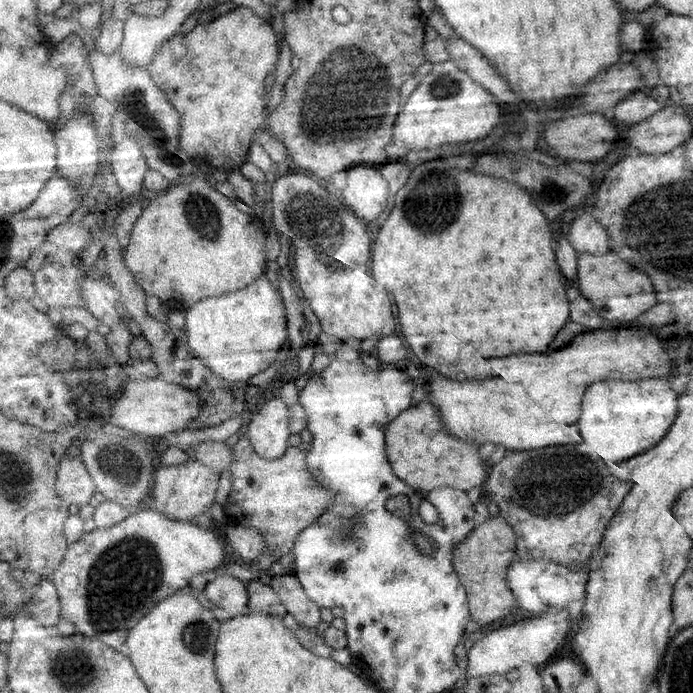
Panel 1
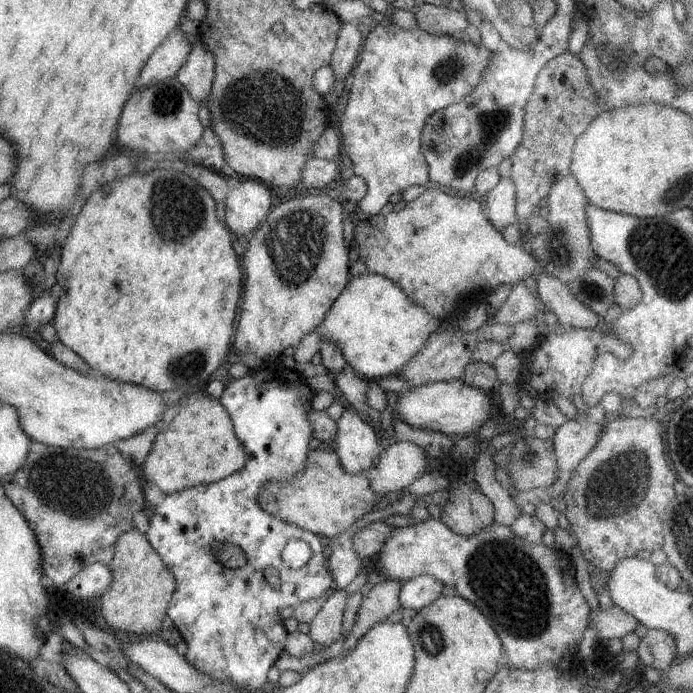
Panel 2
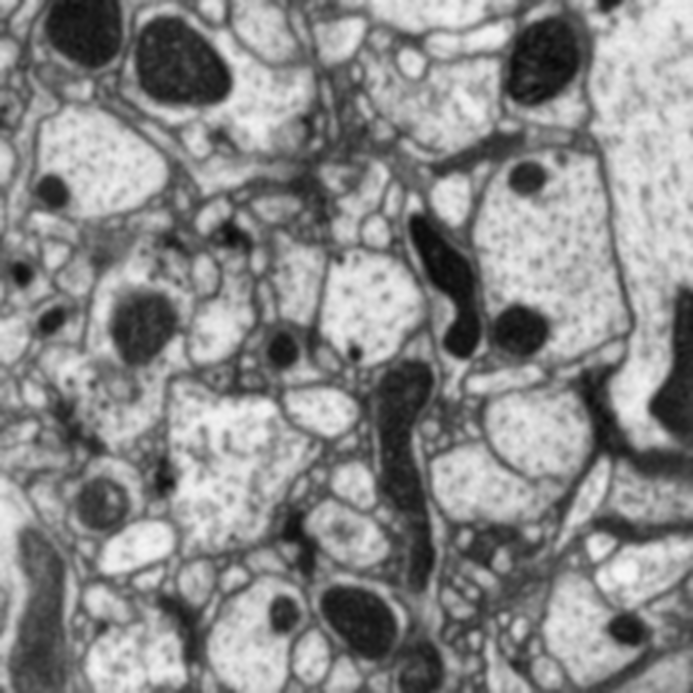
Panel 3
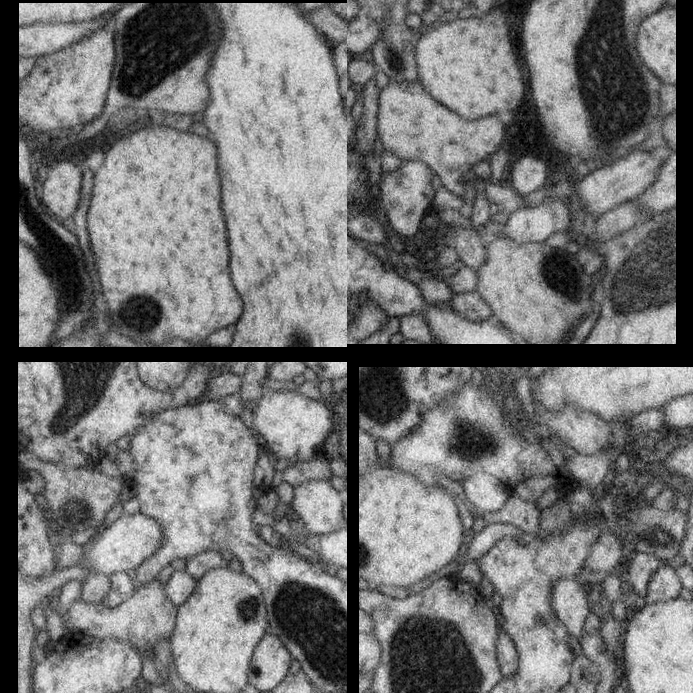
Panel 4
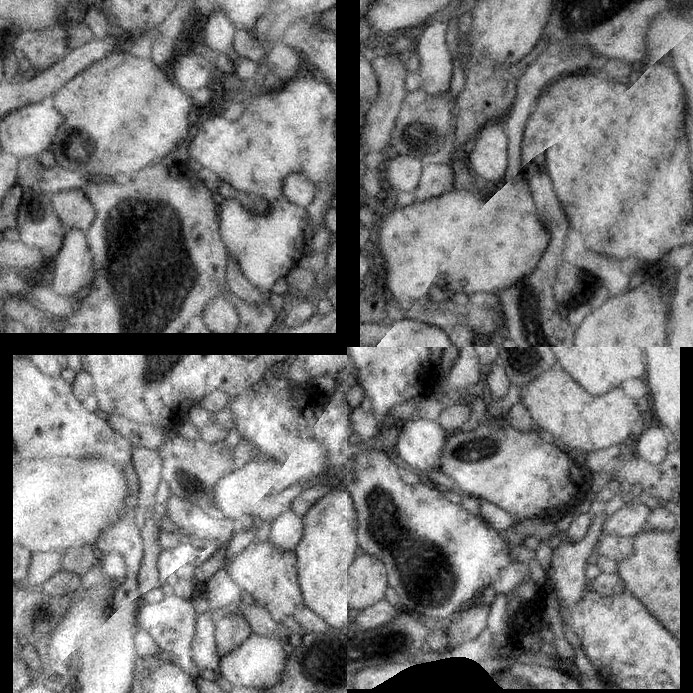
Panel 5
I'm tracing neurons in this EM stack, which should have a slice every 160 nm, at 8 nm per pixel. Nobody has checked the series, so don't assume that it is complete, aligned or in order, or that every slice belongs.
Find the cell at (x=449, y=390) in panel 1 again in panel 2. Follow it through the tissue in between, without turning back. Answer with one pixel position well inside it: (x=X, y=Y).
(x=59, y=407)

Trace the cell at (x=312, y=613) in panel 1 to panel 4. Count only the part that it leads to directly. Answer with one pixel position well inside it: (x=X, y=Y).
(x=298, y=692)

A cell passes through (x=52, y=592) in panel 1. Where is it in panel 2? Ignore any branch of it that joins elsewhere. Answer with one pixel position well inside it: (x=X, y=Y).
(x=611, y=623)

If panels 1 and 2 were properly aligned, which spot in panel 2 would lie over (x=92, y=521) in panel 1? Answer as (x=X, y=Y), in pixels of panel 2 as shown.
(x=545, y=525)

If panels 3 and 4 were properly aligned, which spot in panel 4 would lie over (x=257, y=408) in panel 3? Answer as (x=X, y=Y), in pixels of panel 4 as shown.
(x=213, y=417)

